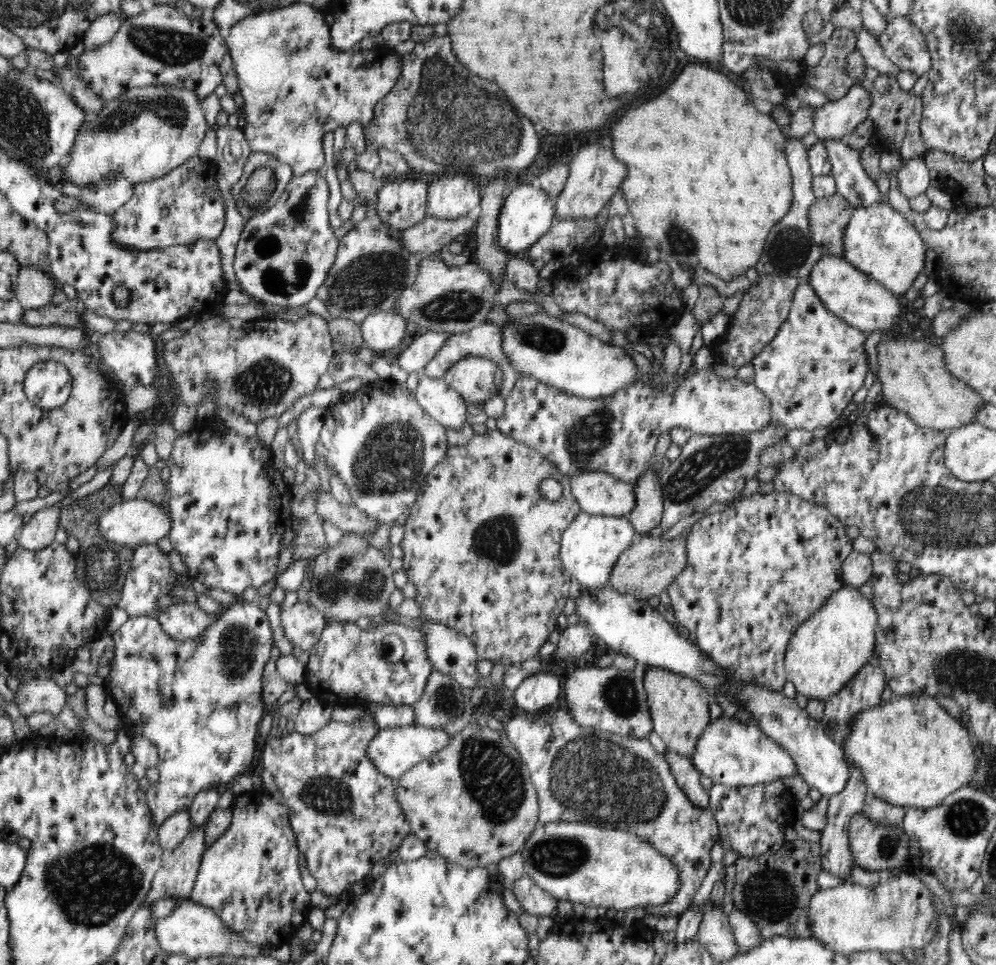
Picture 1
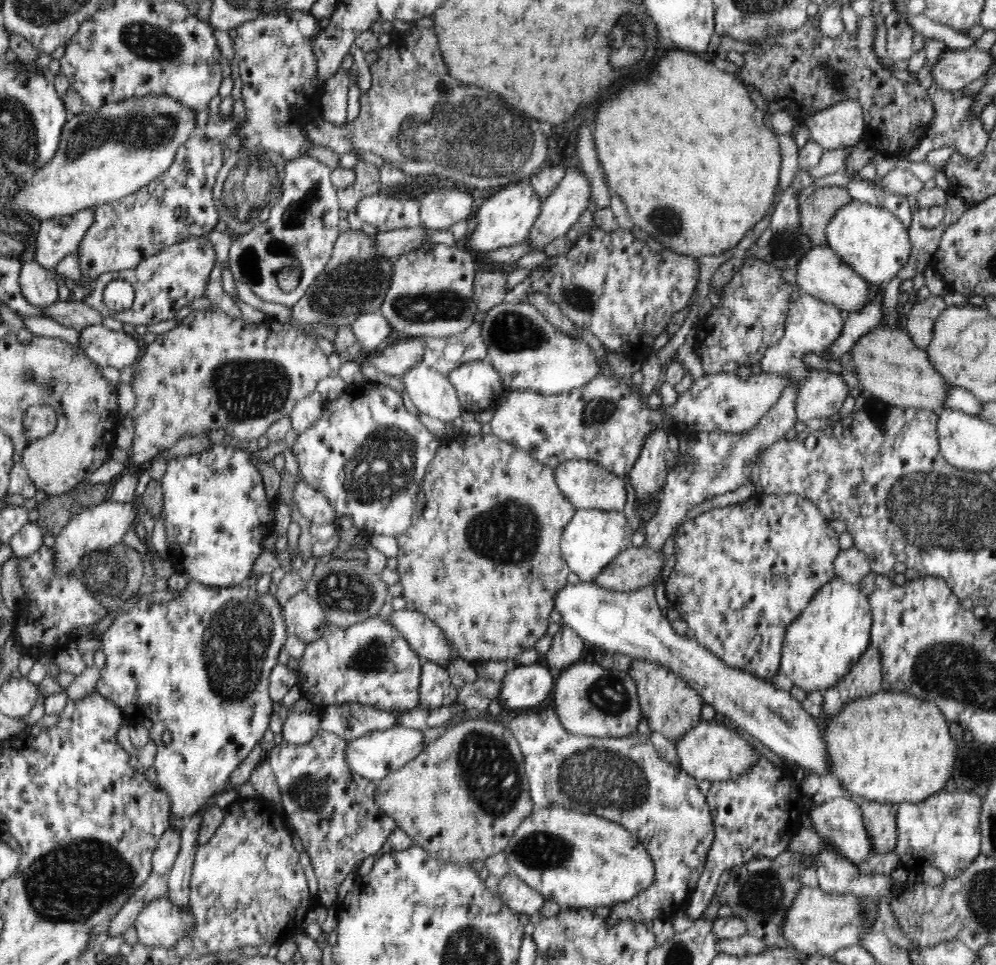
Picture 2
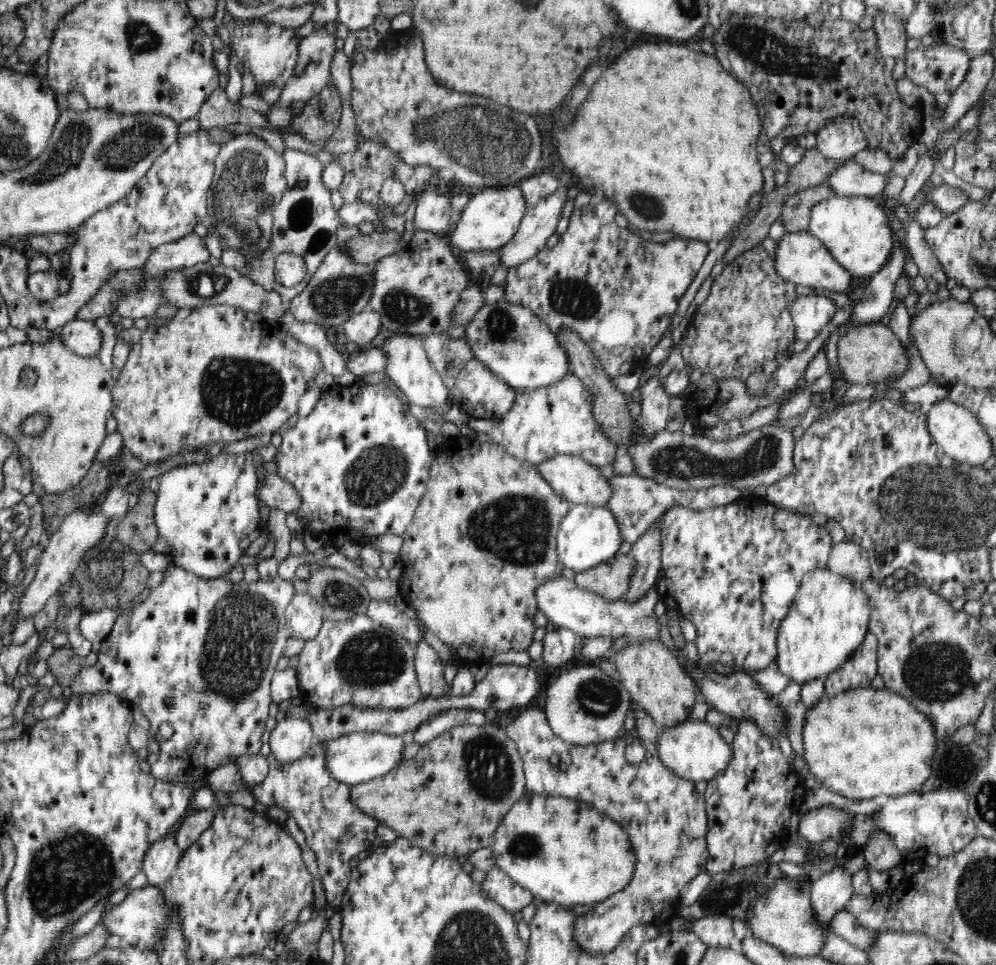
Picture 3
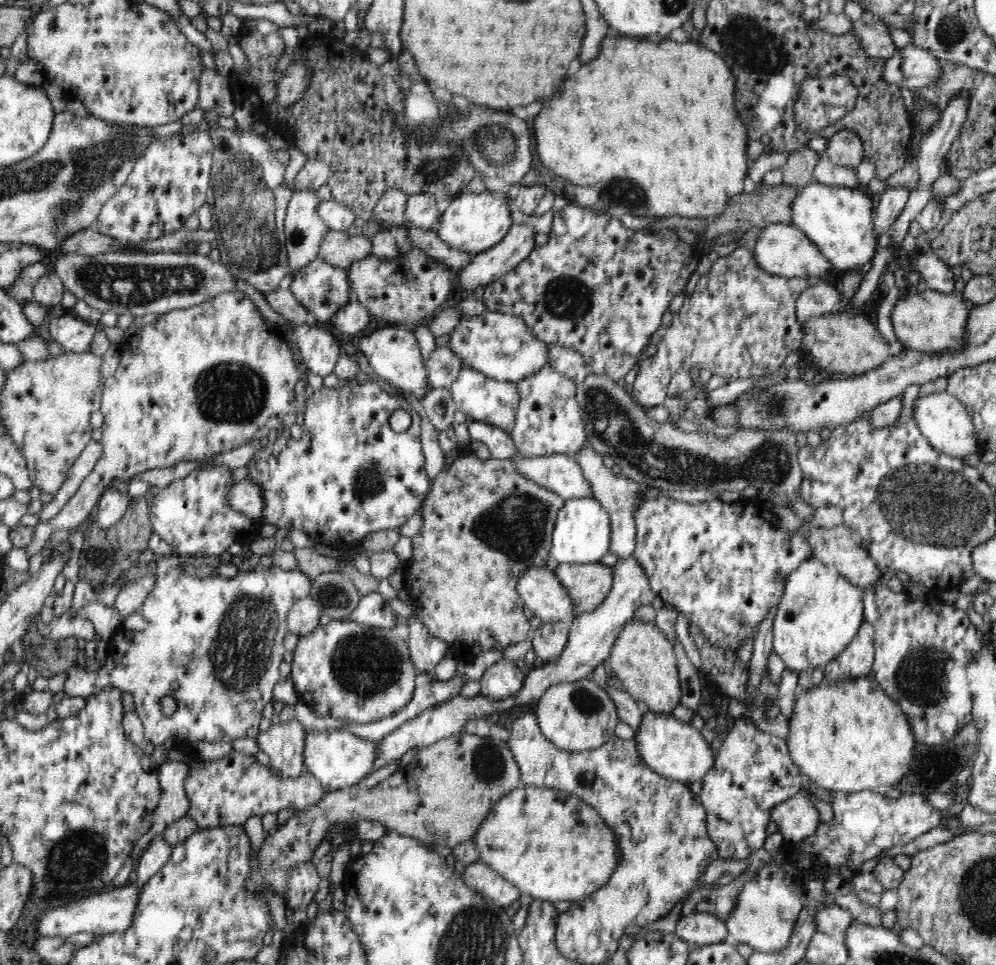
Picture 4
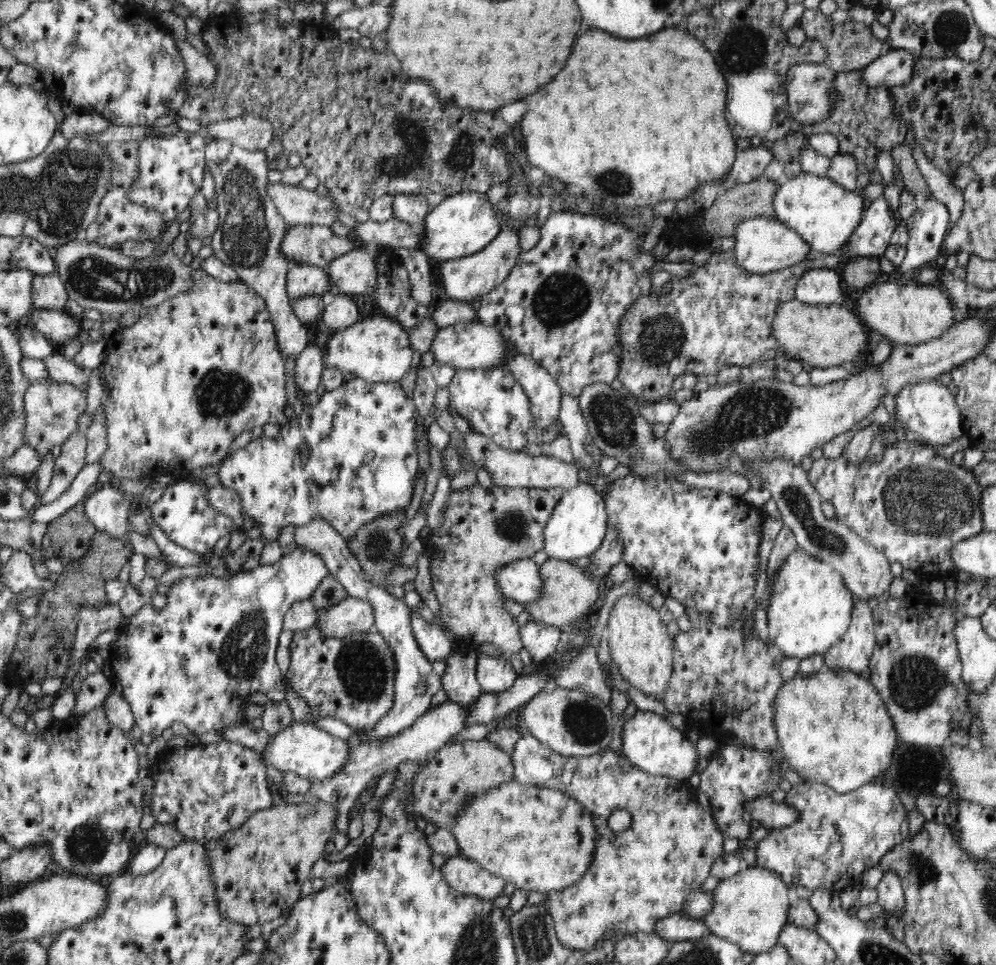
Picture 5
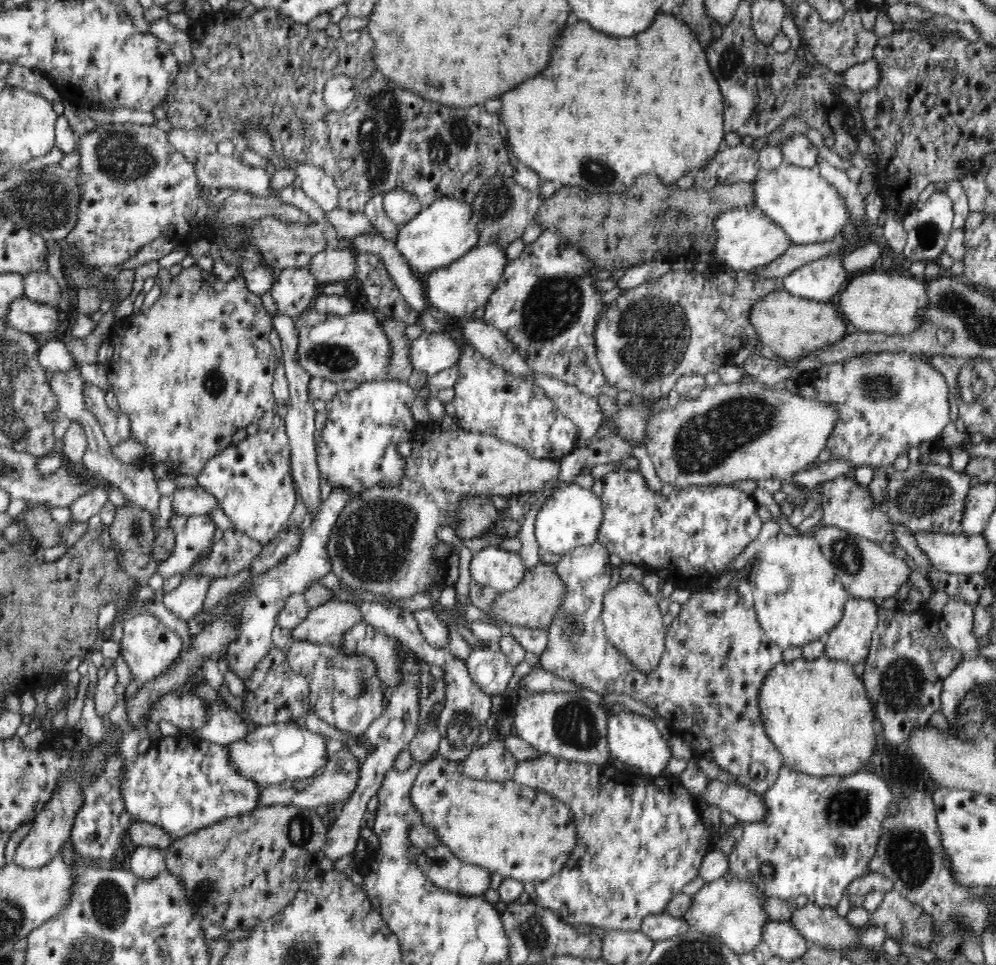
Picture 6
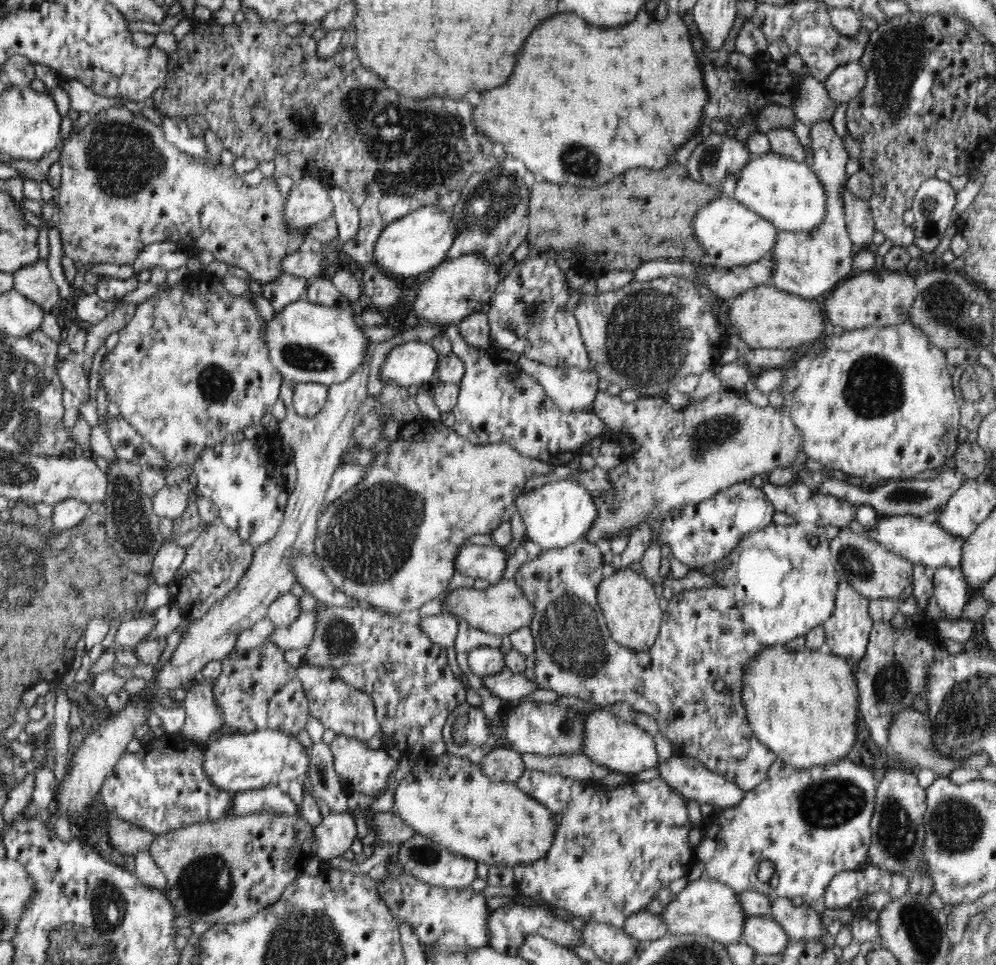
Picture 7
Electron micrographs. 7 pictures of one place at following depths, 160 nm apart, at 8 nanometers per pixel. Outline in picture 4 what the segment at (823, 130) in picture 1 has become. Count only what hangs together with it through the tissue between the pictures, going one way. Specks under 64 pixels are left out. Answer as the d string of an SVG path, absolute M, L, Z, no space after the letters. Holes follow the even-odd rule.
M842 129L829 136L823 154L836 165L852 168L857 168L865 157L862 139L852 129Z

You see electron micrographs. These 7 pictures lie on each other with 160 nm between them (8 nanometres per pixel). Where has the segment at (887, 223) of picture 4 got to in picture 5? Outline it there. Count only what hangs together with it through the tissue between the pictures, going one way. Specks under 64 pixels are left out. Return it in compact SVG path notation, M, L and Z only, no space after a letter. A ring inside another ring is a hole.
M883 196L868 202L860 224L854 234L848 238L841 249L848 256L879 257L889 246L890 236L894 232L894 213Z

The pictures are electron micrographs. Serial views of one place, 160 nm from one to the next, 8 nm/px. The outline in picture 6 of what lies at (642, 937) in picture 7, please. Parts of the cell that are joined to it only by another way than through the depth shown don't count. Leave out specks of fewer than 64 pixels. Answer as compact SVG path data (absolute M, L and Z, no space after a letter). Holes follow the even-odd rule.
M668 913L646 916L642 921L640 932L648 936L655 944L681 936L690 930L684 919L673 917Z

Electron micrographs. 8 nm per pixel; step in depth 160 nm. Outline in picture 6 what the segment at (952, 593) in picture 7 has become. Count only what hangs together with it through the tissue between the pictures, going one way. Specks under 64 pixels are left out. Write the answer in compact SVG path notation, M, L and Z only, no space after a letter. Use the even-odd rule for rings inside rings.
M950 596L940 615L939 627L952 648L967 658L976 656L980 644L972 633L974 607L966 604L961 597Z

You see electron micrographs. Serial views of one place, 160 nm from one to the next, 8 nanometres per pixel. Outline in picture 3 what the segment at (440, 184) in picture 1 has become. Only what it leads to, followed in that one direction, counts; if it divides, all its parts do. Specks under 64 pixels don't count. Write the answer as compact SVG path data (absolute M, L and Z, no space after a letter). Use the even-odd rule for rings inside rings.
M436 192L422 193L415 206L414 222L420 230L445 235L452 227L452 204L448 196Z

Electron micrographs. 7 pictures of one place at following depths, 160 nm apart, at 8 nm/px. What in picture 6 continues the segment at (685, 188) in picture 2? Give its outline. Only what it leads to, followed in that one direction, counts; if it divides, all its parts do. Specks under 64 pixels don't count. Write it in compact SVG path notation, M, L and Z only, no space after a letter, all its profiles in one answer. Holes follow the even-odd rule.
M658 10L646 32L632 36L632 38L610 38L602 32L596 32L590 23L578 21L576 26L570 26L564 30L562 40L558 42L558 48L552 52L552 62L550 66L538 74L534 80L528 80L520 84L518 88L502 94L502 110L500 118L504 126L508 128L508 146L516 154L520 162L524 162L527 168L535 171L541 181L548 180L559 186L569 186L581 188L590 194L604 193L626 193L634 185L638 176L642 174L658 174L658 178L664 185L675 184L686 174L695 172L700 166L706 166L708 160L724 147L724 119L722 118L722 94L718 88L718 82L714 80L706 54L702 46L698 44L698 38L691 28L684 22L682 24L675 14L664 13Z

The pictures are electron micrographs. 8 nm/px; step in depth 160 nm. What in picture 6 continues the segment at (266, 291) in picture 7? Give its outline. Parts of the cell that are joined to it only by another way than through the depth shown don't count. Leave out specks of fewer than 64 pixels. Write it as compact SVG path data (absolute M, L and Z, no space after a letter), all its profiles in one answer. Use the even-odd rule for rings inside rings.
M287 268L277 273L270 294L279 314L289 316L293 321L296 316L312 305L320 291L321 284L307 268Z

